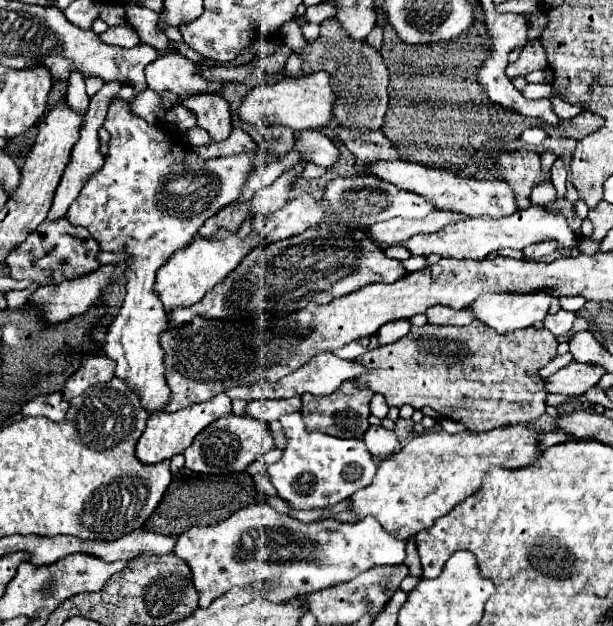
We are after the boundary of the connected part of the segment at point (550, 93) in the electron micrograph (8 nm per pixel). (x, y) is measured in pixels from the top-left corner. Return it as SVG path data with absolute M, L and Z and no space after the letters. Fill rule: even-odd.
M528 83L528 87L522 91L522 95L528 97L528 99L542 99L542 97L562 99L562 97L556 93L556 87L554 87L554 85L532 85L532 83Z

